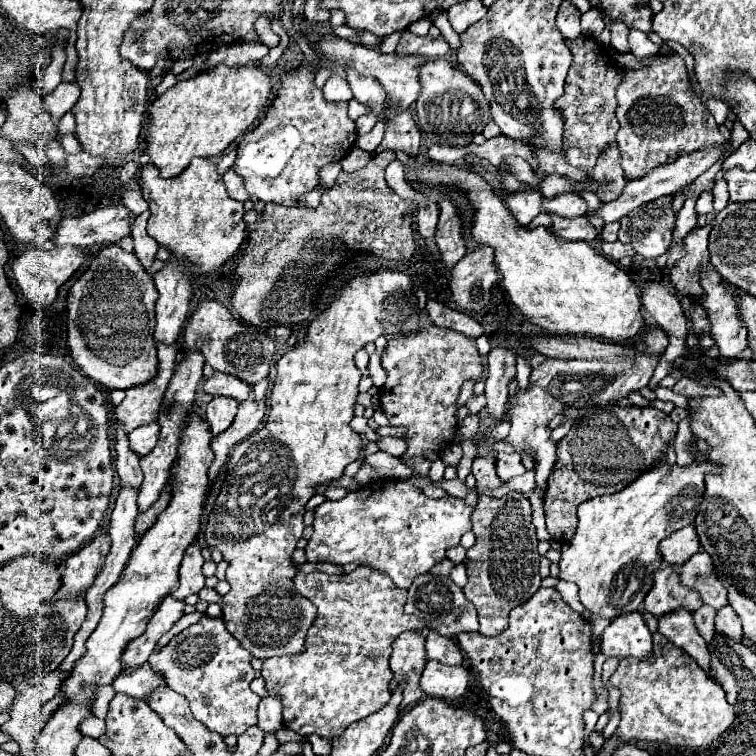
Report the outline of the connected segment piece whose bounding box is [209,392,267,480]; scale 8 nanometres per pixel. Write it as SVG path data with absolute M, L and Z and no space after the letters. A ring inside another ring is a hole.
M251 392L249 398L239 404L239 410L237 410L237 416L235 416L233 424L223 434L219 434L217 438L213 438L211 448L215 452L215 460L213 460L211 468L209 468L209 478L211 480L215 480L219 476L219 470L225 464L231 446L235 446L243 438L251 436L259 428L259 424L265 418L265 406L267 404L265 402L257 402L253 398L253 392Z

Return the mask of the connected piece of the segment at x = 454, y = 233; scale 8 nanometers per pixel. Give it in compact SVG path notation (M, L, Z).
M447 196L439 200L439 224L435 232L435 244L441 252L441 260L447 266L447 270L451 270L465 256L461 218Z

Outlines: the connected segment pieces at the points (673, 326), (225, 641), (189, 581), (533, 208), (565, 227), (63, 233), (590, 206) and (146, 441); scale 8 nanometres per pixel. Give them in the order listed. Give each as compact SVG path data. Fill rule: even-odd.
M661 284L643 286L641 304L643 304L643 310L647 310L655 318L655 322L669 334L669 346L665 354L661 356L657 370L649 384L649 388L655 388L671 372L669 364L673 364L675 358L685 354L689 326L687 326L687 316L683 312L679 298L673 296L673 292L663 288Z
M203 616L197 624L179 632L167 646L149 656L151 668L165 676L165 684L183 694L189 708L201 724L209 730L229 736L243 734L249 726L257 724L257 706L261 696L253 694L249 684L255 678L251 668L251 654L227 632L221 618Z
M195 542L187 548L185 558L179 568L179 588L171 594L175 600L183 600L191 594L197 594L205 586L205 576L201 572L203 556L201 556L201 544Z
M527 188L521 192L509 192L509 194L503 194L503 198L505 198L505 206L511 210L513 218L521 226L529 226L529 222L539 214L541 192L537 192L535 188Z
M553 216L553 228L551 232L565 238L565 240L583 240L583 242L593 242L597 238L597 230L587 222L585 216L567 220L561 216Z
M111 204L77 218L63 218L53 240L55 246L93 246L93 244L117 244L129 236L131 212L123 204Z
M581 190L581 192L577 192L577 194L587 202L587 212L585 212L585 216L597 212L597 206L601 206L601 202L599 202L599 198L597 198L595 192L591 192L591 190Z
M157 422L141 426L141 428L135 428L129 434L129 448L133 452L137 452L139 456L147 456L155 448L157 438L159 438L159 424Z

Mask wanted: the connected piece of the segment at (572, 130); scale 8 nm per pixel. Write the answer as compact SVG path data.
M581 36L569 44L569 50L573 54L573 64L569 68L565 94L557 100L557 108L565 120L565 154L569 164L591 172L597 156L607 144L615 140L615 134L619 130L619 122L615 118L615 88L621 82L625 70L621 68L619 72L617 66L611 64L607 50L593 38Z

